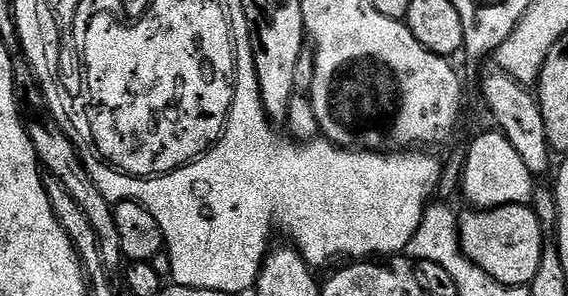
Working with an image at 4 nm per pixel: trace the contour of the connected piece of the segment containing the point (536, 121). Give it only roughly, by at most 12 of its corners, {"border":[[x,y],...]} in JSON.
{"border":[[497,69],[483,95],[531,175],[551,165],[544,116],[526,86]]}

